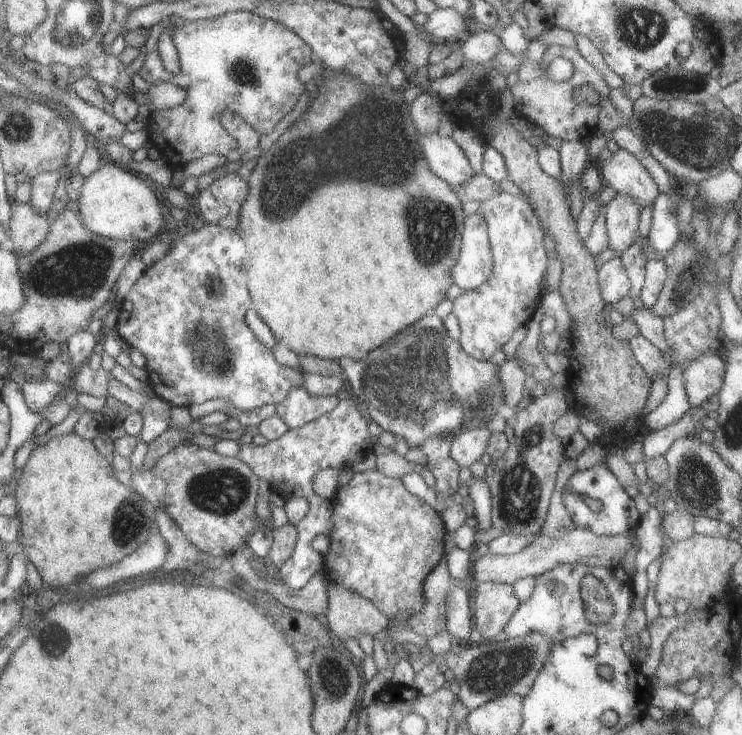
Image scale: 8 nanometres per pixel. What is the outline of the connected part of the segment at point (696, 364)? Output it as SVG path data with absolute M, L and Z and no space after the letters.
M705 352L682 370L682 385L687 402L699 407L703 400L715 395L722 385L725 365L721 352Z

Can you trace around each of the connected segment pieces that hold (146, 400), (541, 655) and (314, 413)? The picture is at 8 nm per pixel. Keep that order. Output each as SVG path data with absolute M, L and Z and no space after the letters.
M110 376L108 396L127 404L131 412L142 416L142 427L136 434L137 441L147 444L167 428L171 406L155 394L152 397L145 396L123 386Z
M539 633L507 639L486 640L479 644L458 644L457 648L444 653L446 670L450 670L458 682L458 701L468 710L480 707L492 698L510 694L522 698L529 692L539 669L546 663L550 653L550 638Z
M299 385L291 387L285 398L275 405L275 415L287 425L288 429L292 429L329 412L337 401L335 395L324 397L310 395Z

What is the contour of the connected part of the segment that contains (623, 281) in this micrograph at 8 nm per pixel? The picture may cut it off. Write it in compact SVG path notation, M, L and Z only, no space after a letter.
M617 255L596 267L596 279L599 283L602 301L605 304L610 305L612 302L617 302L628 294L630 284Z

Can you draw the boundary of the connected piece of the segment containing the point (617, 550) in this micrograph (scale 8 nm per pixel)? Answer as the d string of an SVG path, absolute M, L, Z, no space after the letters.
M572 526L565 536L549 538L541 533L535 536L534 541L526 546L523 550L512 555L492 555L491 553L481 551L481 556L477 558L470 568L470 578L473 583L486 583L491 581L492 583L507 583L511 585L516 580L526 576L539 576L541 573L548 571L555 565L562 565L565 563L578 563L583 565L592 565L595 567L608 567L618 568L619 562L626 555L635 542L633 530L629 530L623 535L596 535L589 532L587 529L581 527Z

